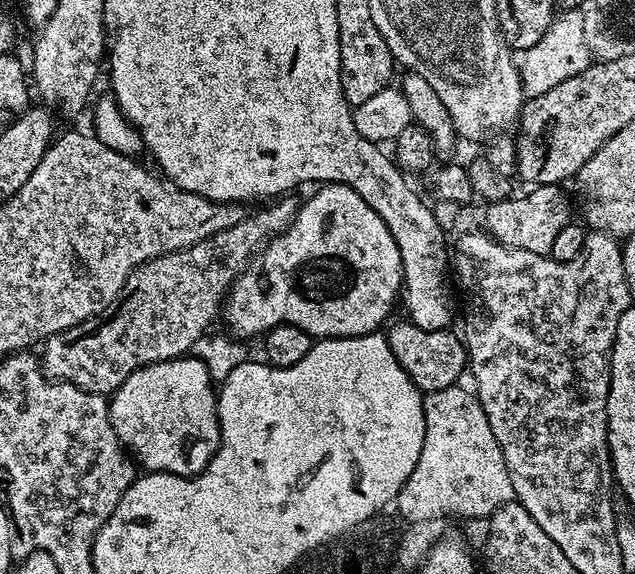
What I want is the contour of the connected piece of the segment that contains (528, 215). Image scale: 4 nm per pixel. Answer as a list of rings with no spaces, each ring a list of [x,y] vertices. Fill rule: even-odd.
[[[539,184],[524,196],[510,196],[504,200],[491,202],[484,209],[485,231],[501,244],[509,248],[524,249],[539,256],[549,255],[557,235],[572,222],[570,216],[571,199],[567,198],[563,187],[557,184]]]

